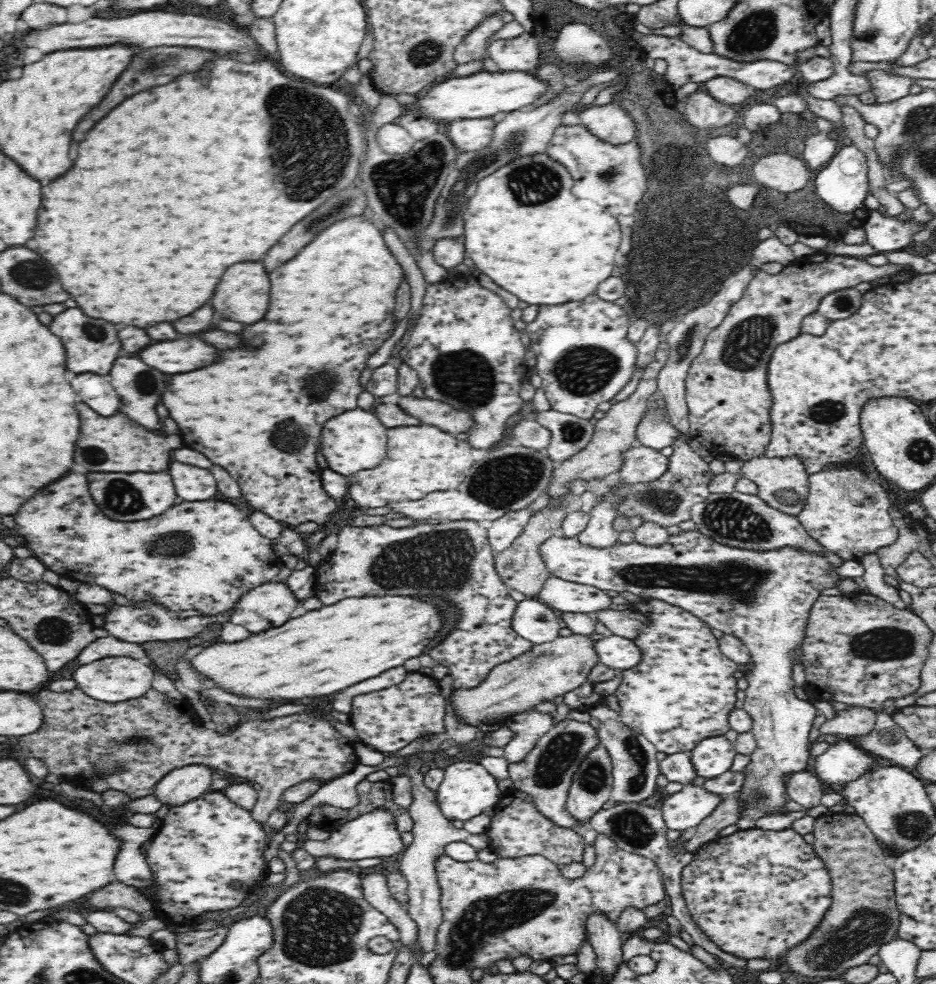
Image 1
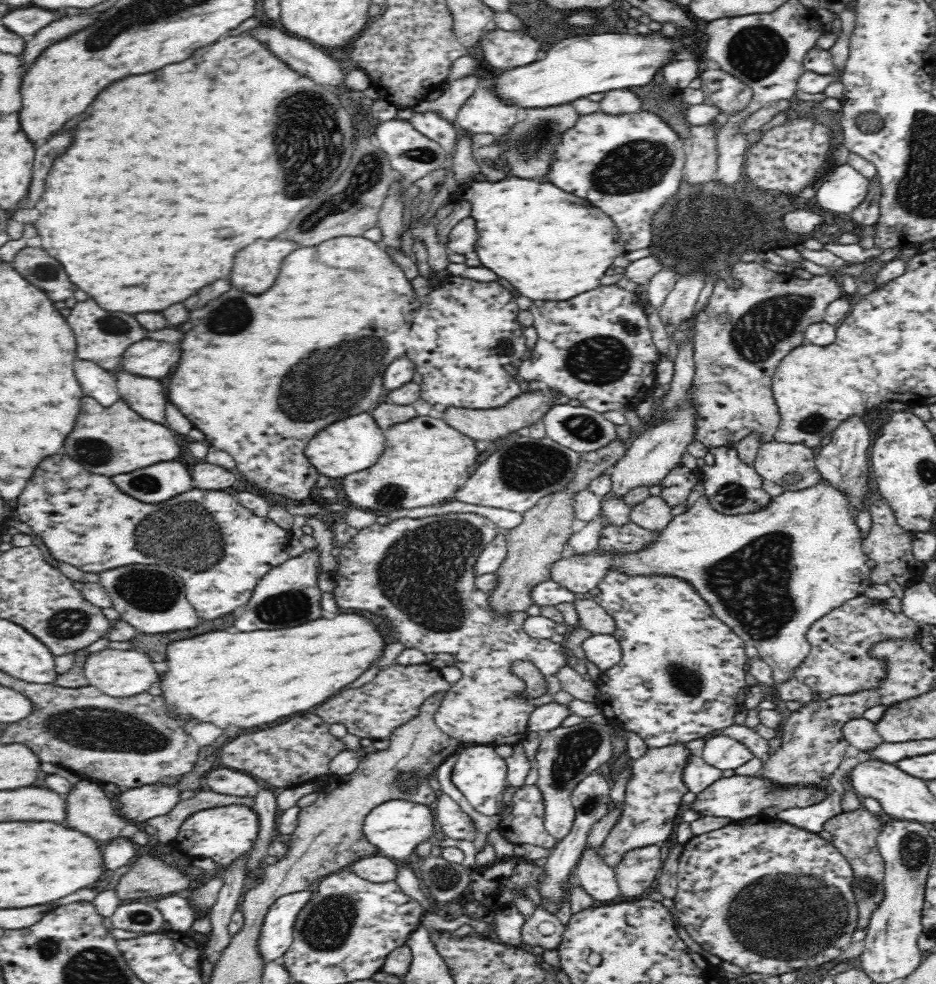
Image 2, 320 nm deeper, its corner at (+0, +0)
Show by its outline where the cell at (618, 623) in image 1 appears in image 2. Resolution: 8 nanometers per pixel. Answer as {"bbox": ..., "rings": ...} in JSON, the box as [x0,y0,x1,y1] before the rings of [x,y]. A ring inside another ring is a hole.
{"bbox":[572,599,614,635],"rings":[[[576,599],[572,604],[578,615],[577,627],[596,632],[596,634],[612,635],[614,619],[594,599]]]}

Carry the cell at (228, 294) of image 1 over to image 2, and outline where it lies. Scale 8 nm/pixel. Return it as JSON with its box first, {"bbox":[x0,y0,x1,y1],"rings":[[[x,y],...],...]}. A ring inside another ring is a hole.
{"bbox":[232,240,298,294],"rings":[[[256,240],[238,252],[232,268],[232,284],[238,290],[262,294],[264,288],[270,288],[276,282],[282,260],[294,250],[298,250],[298,244],[292,240]]]}

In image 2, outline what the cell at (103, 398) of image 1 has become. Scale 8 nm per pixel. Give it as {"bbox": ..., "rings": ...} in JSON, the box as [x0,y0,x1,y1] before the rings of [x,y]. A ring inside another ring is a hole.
{"bbox":[74,360,120,406],"rings":[[[78,360],[74,364],[74,372],[84,394],[96,398],[102,406],[112,406],[120,398],[116,390],[116,376],[102,370],[98,364],[88,360]]]}

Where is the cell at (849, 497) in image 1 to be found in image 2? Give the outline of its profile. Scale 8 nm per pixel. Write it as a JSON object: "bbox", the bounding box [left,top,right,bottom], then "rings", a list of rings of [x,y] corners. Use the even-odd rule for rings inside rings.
{"bbox":[815,414,872,513],"rings":[[[862,414],[850,416],[833,430],[830,442],[826,446],[816,449],[815,465],[831,486],[848,494],[848,501],[852,505],[854,513],[858,513],[865,502],[868,490],[868,450],[872,446],[872,432],[868,424],[862,418]]]}

